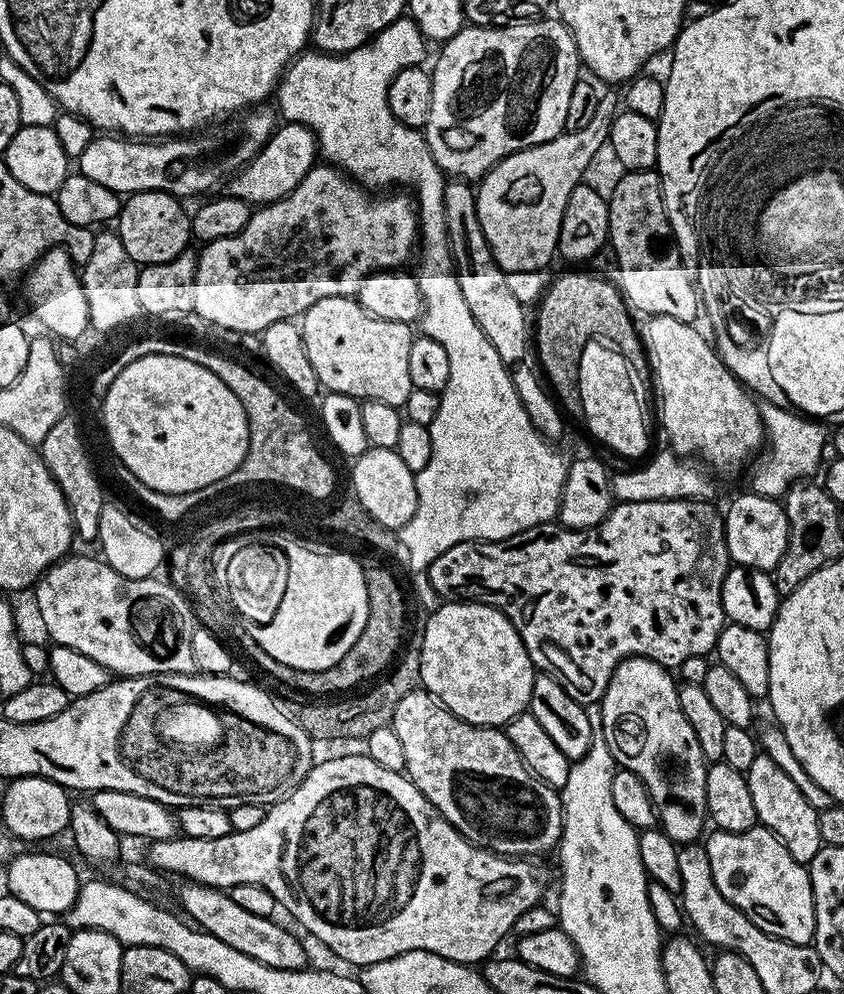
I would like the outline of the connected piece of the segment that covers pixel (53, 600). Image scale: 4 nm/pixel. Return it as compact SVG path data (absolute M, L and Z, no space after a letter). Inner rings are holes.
M69 554L47 568L34 585L39 609L49 631L49 641L53 645L70 646L86 654L86 658L94 658L94 662L120 678L154 676L158 672L192 674L197 671L190 642L198 621L192 605L179 590L164 578L127 580L104 563L103 559L76 555Z

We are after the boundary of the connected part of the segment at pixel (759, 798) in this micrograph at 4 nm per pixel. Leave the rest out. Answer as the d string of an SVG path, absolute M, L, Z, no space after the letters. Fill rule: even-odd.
M757 754L746 775L757 821L763 827L769 828L780 839L782 846L790 850L790 858L806 866L822 847L816 817L818 809L806 802L806 797L803 796L802 790L798 790L798 786L794 786L790 774L781 770L768 756Z

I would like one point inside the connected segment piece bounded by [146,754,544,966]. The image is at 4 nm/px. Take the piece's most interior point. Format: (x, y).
(356, 854)

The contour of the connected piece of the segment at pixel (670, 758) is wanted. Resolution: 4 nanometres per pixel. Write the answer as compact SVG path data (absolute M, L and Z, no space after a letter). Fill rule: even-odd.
M629 656L614 670L606 686L606 694L598 707L602 714L604 741L606 746L610 746L610 754L620 768L630 770L644 783L656 810L659 827L677 845L683 846L699 841L705 831L704 824L706 825L708 815L706 774L709 761L702 754L702 746L698 746L698 738L694 738L694 729L690 727L690 722L686 722L686 714L682 714L682 706L678 702L678 684L674 676L672 681L672 676L673 673L658 662L644 656Z

